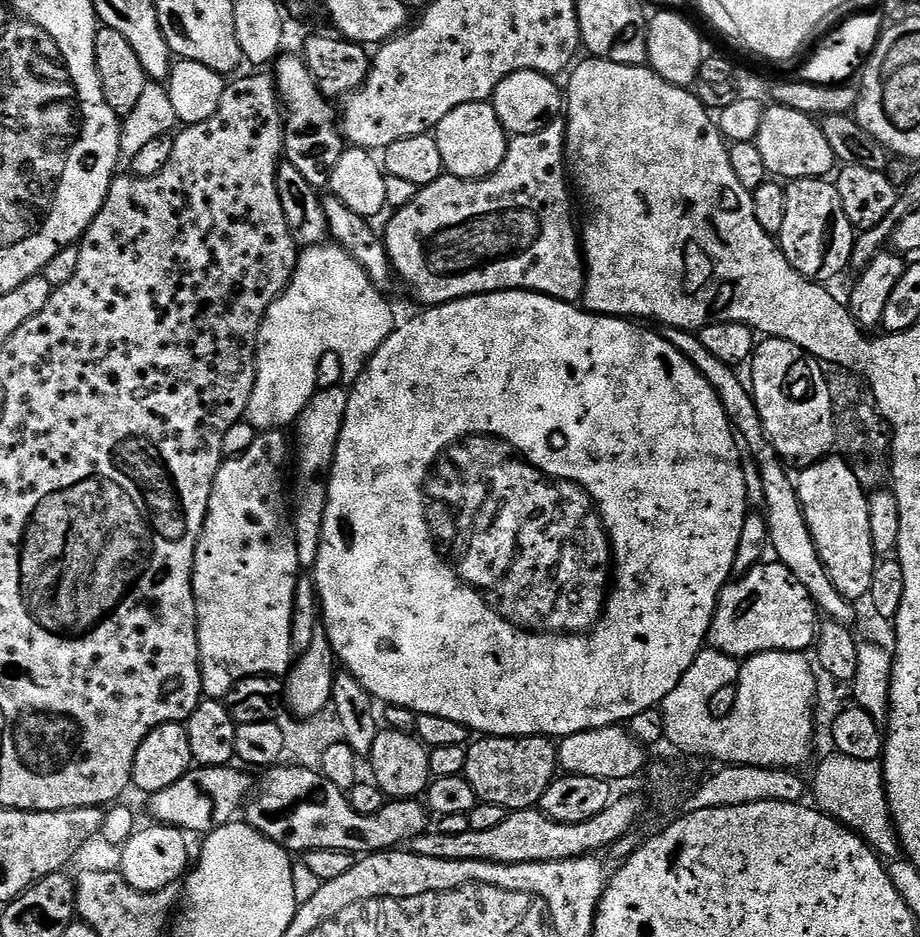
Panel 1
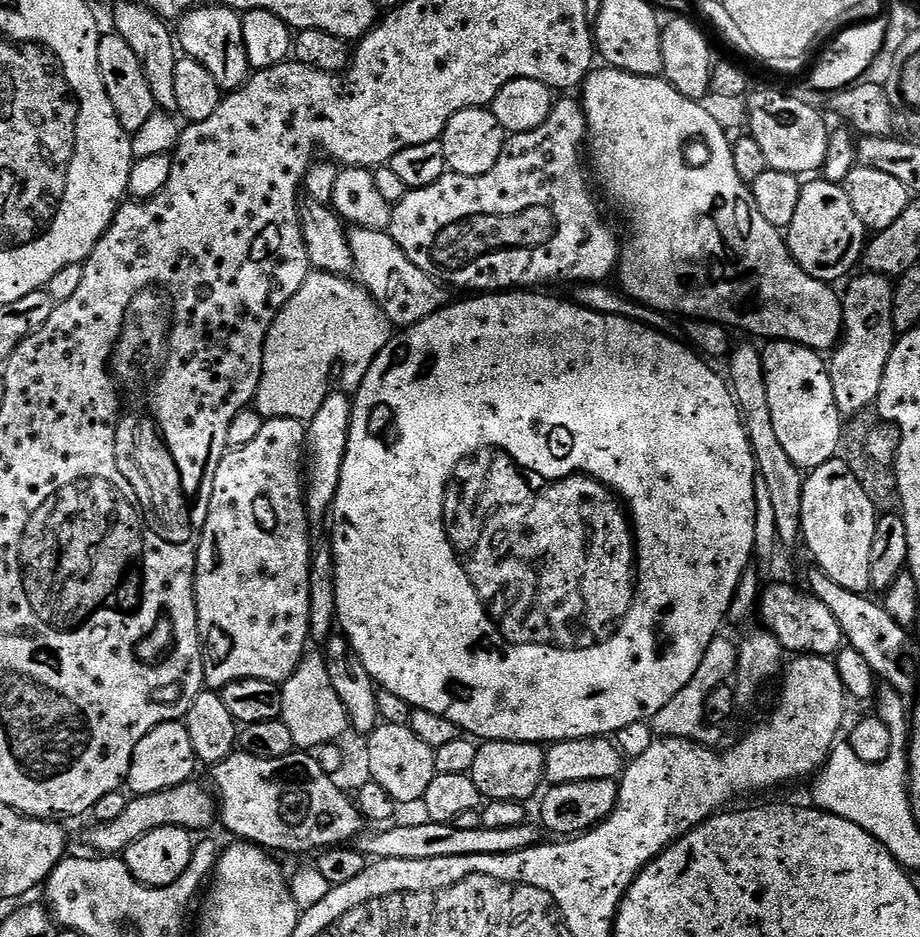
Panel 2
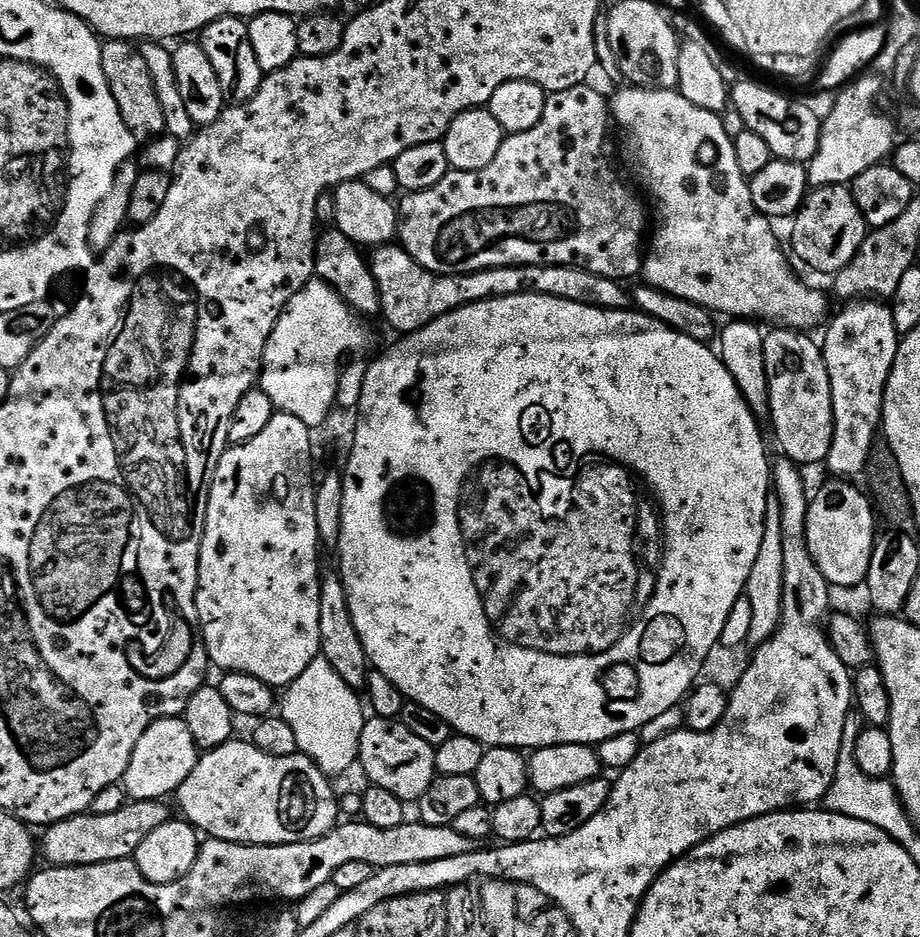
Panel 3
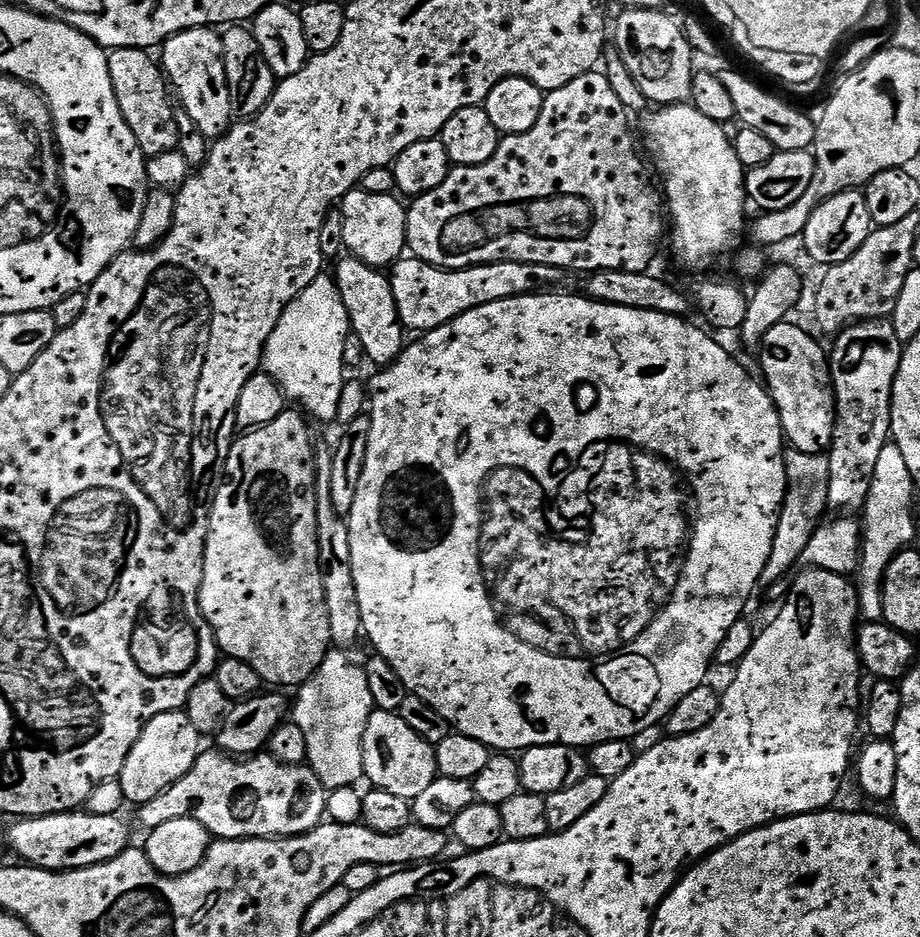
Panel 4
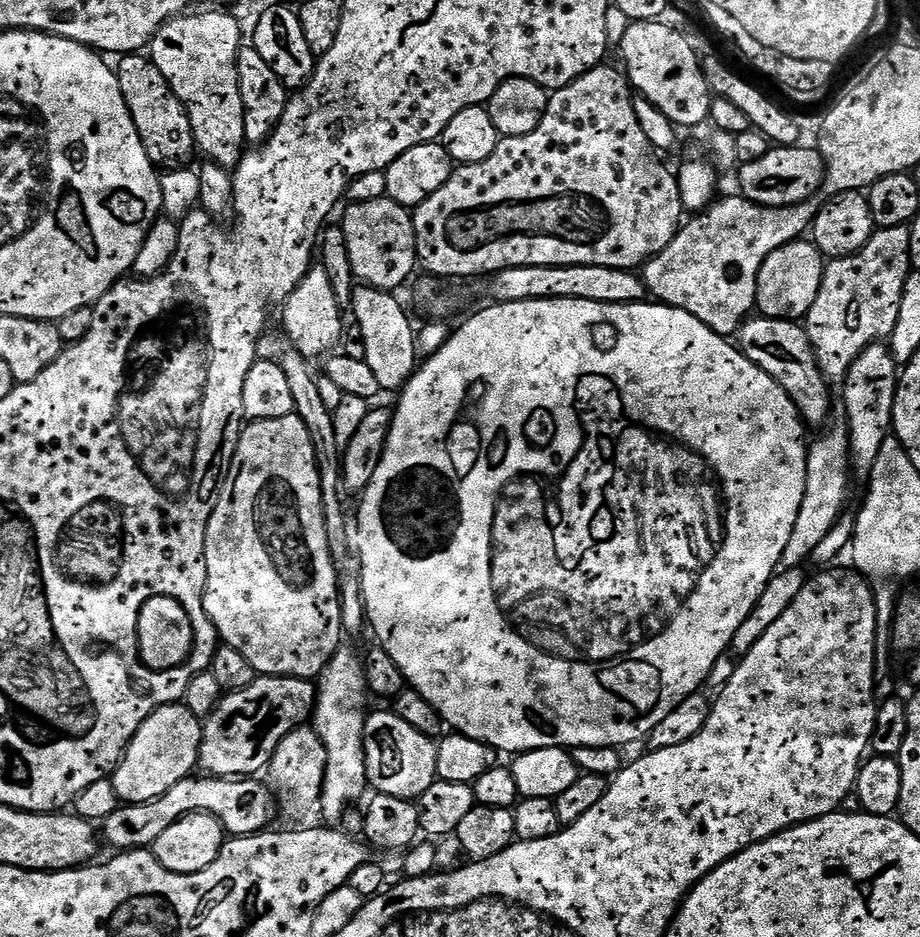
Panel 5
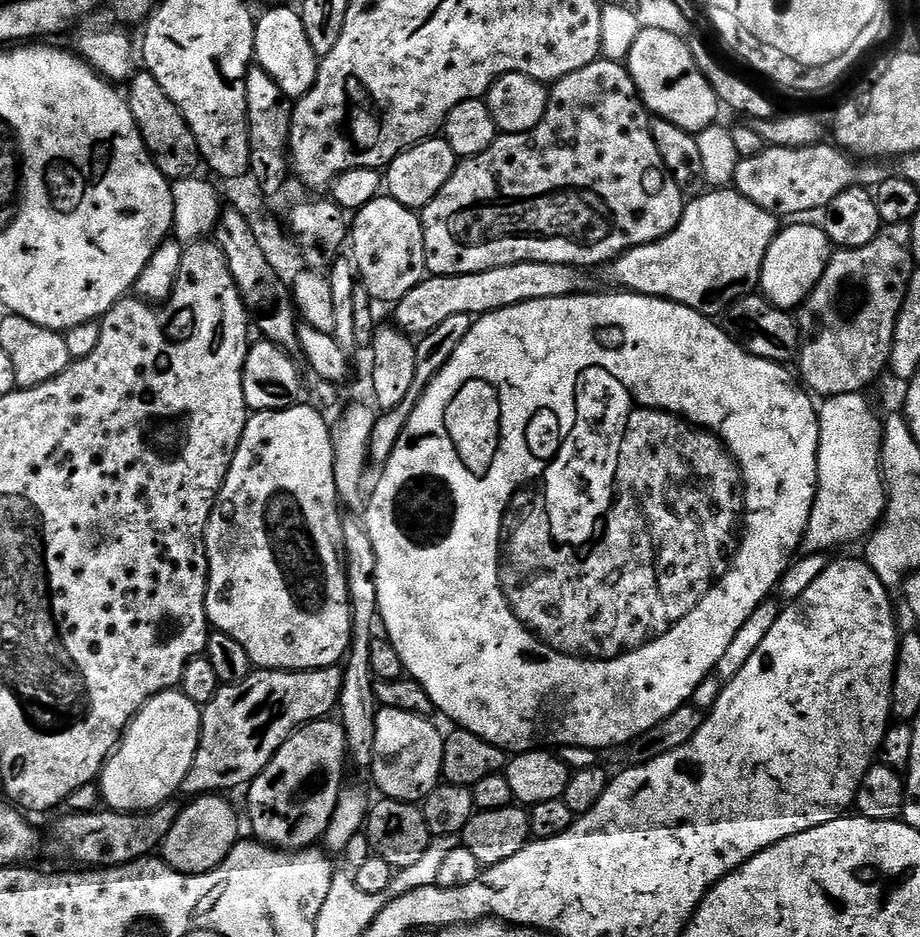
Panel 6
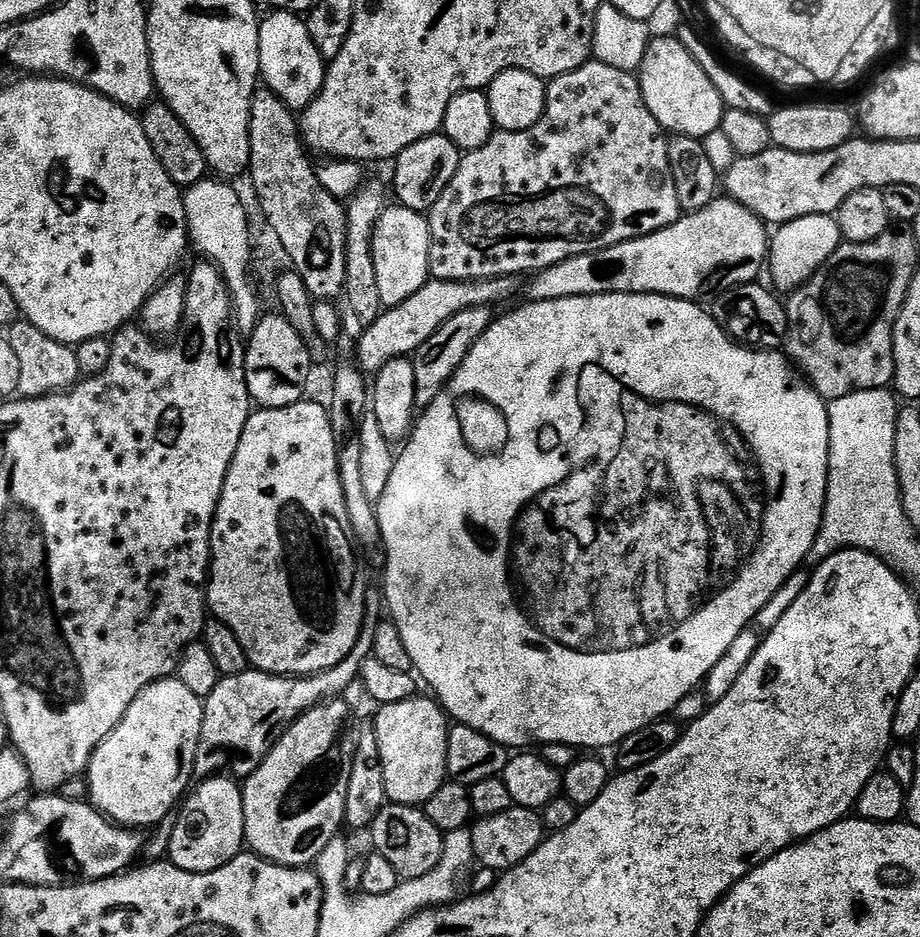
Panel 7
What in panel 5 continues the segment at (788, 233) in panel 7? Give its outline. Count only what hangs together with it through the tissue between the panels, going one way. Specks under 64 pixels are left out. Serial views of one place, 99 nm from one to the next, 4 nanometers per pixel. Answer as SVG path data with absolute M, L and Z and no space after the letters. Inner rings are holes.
M801 238L780 247L766 262L758 274L756 283L756 308L763 316L774 320L796 320L807 317L814 298L822 286L826 258L819 252L811 239Z

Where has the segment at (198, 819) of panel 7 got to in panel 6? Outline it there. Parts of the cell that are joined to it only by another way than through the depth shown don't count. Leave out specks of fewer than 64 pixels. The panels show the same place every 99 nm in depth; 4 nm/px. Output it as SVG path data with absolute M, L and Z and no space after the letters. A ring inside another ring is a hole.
M220 794L197 795L185 808L179 809L170 834L162 845L162 859L176 872L197 876L214 870L230 854L230 850L241 839L240 820L232 804Z

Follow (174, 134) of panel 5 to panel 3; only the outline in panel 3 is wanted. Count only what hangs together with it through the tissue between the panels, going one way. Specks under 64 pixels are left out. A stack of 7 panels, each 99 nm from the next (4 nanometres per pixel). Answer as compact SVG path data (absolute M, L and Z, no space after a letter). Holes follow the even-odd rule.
M105 39L100 53L106 82L110 82L110 94L114 94L114 102L118 102L118 114L122 114L126 130L130 130L138 142L148 142L161 135L164 132L162 106L154 90L154 78L150 78L150 66L146 66L146 58L142 58L139 47L127 40Z

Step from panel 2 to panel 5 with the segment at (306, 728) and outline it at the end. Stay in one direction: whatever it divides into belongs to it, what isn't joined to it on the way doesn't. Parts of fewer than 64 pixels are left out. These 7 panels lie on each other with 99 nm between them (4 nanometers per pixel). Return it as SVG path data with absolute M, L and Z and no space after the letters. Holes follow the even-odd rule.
M342 644L336 649L330 662L321 672L317 681L316 705L312 715L312 727L322 738L326 748L326 774L323 790L318 801L322 810L323 823L328 826L339 825L344 811L368 790L368 771L366 770L364 732L367 720L362 708L368 699L364 666L359 653Z

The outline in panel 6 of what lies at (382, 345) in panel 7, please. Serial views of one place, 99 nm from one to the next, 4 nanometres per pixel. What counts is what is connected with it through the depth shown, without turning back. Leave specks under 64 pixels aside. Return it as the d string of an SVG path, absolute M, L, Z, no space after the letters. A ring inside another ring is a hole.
M518 262L514 266L498 266L494 270L457 276L429 275L421 284L414 286L410 294L406 294L395 304L394 324L401 332L419 338L454 314L479 318L488 312L518 306L522 302L587 293L588 280L584 275L585 273L574 264L550 262Z

